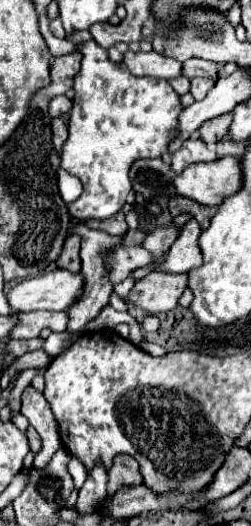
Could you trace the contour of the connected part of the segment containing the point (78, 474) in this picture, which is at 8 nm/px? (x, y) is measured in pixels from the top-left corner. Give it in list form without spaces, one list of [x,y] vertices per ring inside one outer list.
[[[73,457],[71,463],[69,463],[69,471],[71,471],[71,477],[75,481],[75,487],[79,489],[85,483],[85,477],[87,477],[87,471],[85,471],[85,465],[81,463],[81,459]]]

